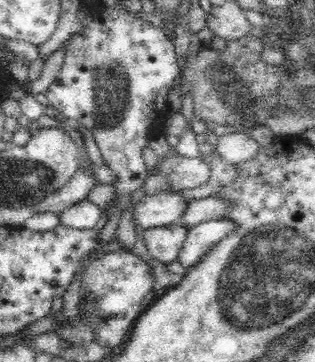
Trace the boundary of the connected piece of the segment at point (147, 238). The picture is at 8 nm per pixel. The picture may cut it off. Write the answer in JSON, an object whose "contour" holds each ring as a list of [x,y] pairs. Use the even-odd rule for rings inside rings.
{"contour":[[[182,222],[147,229],[142,236],[143,242],[152,258],[168,265],[178,260],[178,253],[186,240],[187,230],[188,227]]]}

